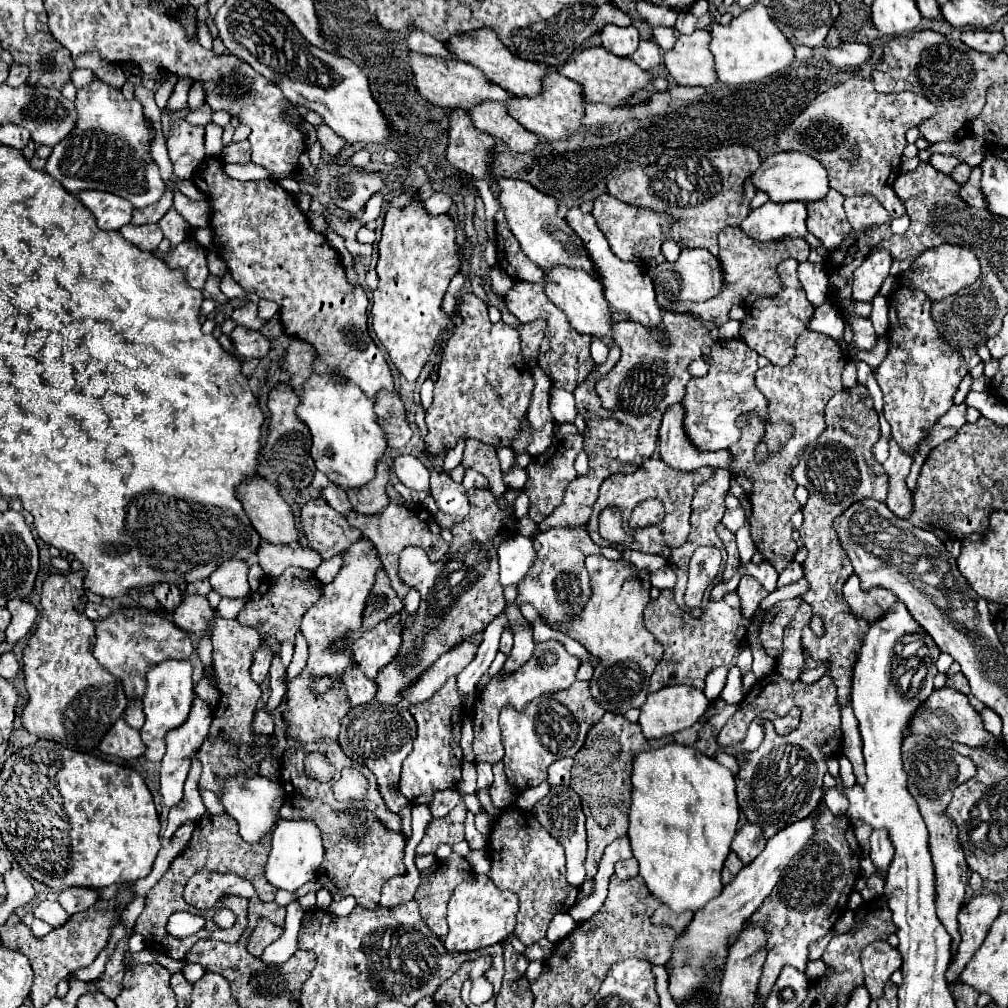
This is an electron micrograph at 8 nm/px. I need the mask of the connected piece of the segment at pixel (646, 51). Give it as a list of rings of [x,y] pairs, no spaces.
[[[652,39],[640,41],[640,47],[636,49],[636,53],[634,53],[634,55],[630,55],[630,59],[632,59],[636,65],[640,65],[644,71],[656,69],[656,67],[662,63],[660,47],[658,47]]]

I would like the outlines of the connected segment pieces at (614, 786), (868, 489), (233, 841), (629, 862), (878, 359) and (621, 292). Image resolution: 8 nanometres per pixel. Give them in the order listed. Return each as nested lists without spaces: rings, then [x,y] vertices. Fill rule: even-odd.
[[[606,713],[598,725],[588,731],[586,745],[574,755],[574,777],[572,789],[580,795],[582,807],[586,813],[588,829],[588,857],[586,857],[586,875],[592,879],[598,873],[598,863],[604,855],[604,849],[618,837],[628,833],[628,811],[632,799],[632,763],[634,757],[642,751],[650,751],[660,745],[672,743],[672,737],[664,737],[664,743],[648,741],[642,735],[638,723],[630,723],[624,715]]]
[[[854,385],[852,389],[844,389],[836,393],[826,405],[826,431],[818,441],[800,455],[798,465],[794,467],[794,481],[804,485],[810,491],[806,507],[802,507],[804,523],[800,527],[800,537],[808,547],[808,559],[804,561],[804,575],[810,583],[808,593],[802,597],[812,605],[814,613],[820,613],[824,619],[824,637],[816,637],[810,629],[804,629],[804,649],[816,661],[826,661],[830,665],[828,675],[834,677],[838,685],[838,701],[848,705],[850,701],[850,685],[852,685],[852,667],[858,657],[858,649],[870,623],[852,615],[850,605],[846,605],[842,587],[850,575],[854,575],[854,567],[850,557],[842,549],[842,543],[832,527],[834,517],[844,513],[854,501],[862,501],[866,497],[884,501],[886,499],[886,473],[882,473],[882,465],[874,459],[872,447],[880,439],[878,415],[874,411],[868,389],[862,385]],[[842,419],[850,419],[858,427],[858,435],[850,435],[842,429]]]
[[[204,815],[204,817],[198,821],[194,833],[192,833],[190,847],[172,861],[172,865],[170,865],[170,869],[164,873],[164,877],[148,891],[148,895],[146,895],[146,907],[144,907],[142,915],[138,917],[138,921],[136,921],[136,925],[134,925],[134,931],[144,935],[144,939],[146,939],[146,943],[148,943],[150,949],[162,951],[164,955],[168,955],[168,957],[172,957],[172,959],[184,959],[184,953],[188,953],[188,951],[192,949],[192,945],[198,943],[200,939],[216,939],[216,941],[224,941],[224,943],[234,943],[234,941],[238,941],[238,939],[242,937],[242,933],[246,931],[246,927],[248,927],[248,899],[226,897],[226,899],[222,899],[222,901],[216,905],[216,909],[206,909],[206,911],[209,912],[208,915],[206,915],[206,912],[200,912],[194,909],[192,905],[188,905],[186,901],[182,901],[184,885],[188,883],[188,879],[190,879],[194,873],[198,873],[198,871],[202,871],[202,869],[216,871],[216,873],[236,873],[236,875],[248,879],[248,881],[254,885],[254,889],[258,891],[258,895],[260,895],[262,901],[272,901],[274,895],[276,895],[276,887],[270,885],[270,883],[266,881],[266,875],[264,875],[264,867],[266,867],[266,861],[268,861],[268,853],[270,853],[270,835],[266,837],[266,841],[264,841],[262,845],[246,845],[246,843],[242,841],[242,837],[238,837],[238,829],[234,827],[234,823],[226,823],[226,815],[222,815],[222,817],[216,817],[216,815],[208,817],[208,815]],[[220,909],[230,909],[230,911],[234,913],[236,922],[230,929],[222,929],[222,927],[214,925],[214,913],[215,911],[220,911]],[[176,911],[190,911],[190,913],[201,915],[206,919],[204,929],[200,929],[198,933],[194,933],[194,935],[190,935],[190,937],[186,937],[186,939],[176,939],[176,937],[172,937],[170,933],[166,933],[166,923],[168,923],[168,917],[170,917],[172,913],[176,913]]]
[[[626,859],[626,861],[618,861],[616,863],[616,875],[620,879],[632,879],[638,875],[638,863],[632,859]]]
[[[876,345],[876,349],[872,349],[870,353],[866,353],[866,351],[858,351],[858,357],[862,359],[862,361],[866,361],[872,369],[876,367],[880,367],[880,363],[886,359],[886,353],[888,353],[888,345],[882,345],[882,349],[878,349],[878,345]]]
[[[574,207],[568,211],[566,221],[570,223],[572,229],[576,229],[576,233],[582,237],[582,241],[586,243],[586,251],[590,253],[590,257],[594,257],[594,263],[598,265],[598,273],[602,277],[602,285],[604,285],[604,295],[606,301],[610,303],[610,307],[614,311],[620,313],[628,313],[630,321],[640,323],[648,329],[660,329],[662,327],[662,307],[656,303],[656,293],[654,293],[654,283],[650,279],[650,275],[636,263],[624,263],[618,261],[618,257],[614,257],[614,253],[608,247],[606,237],[602,235],[602,231],[596,227],[596,221],[590,213],[582,213],[580,207]]]

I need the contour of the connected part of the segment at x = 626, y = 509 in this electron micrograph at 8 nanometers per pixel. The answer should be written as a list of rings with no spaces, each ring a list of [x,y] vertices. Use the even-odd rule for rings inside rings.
[[[648,459],[644,461],[636,473],[632,475],[624,475],[624,473],[618,473],[614,477],[608,477],[602,487],[600,487],[600,495],[598,495],[598,501],[594,505],[594,513],[590,517],[590,521],[586,523],[588,527],[588,533],[592,537],[592,541],[600,547],[612,547],[610,541],[604,541],[598,533],[598,515],[602,509],[610,507],[610,505],[616,505],[622,509],[622,523],[628,521],[628,517],[632,515],[634,507],[646,499],[660,499],[662,505],[666,507],[666,517],[656,523],[654,527],[644,527],[644,529],[636,529],[636,531],[628,531],[636,537],[634,543],[630,545],[614,545],[616,549],[636,549],[636,551],[642,551],[642,553],[654,553],[654,555],[662,555],[668,559],[670,551],[674,547],[682,547],[684,541],[688,539],[688,531],[690,531],[690,501],[692,501],[692,495],[696,491],[698,485],[702,485],[706,479],[710,479],[714,475],[714,467],[700,467],[696,471],[678,471],[678,469],[672,469],[668,467],[664,461],[660,459]]]

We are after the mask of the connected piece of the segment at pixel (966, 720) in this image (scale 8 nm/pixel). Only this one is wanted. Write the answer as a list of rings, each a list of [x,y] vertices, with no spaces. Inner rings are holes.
[[[950,687],[934,689],[932,697],[928,697],[924,701],[920,713],[916,713],[914,723],[910,725],[912,733],[924,735],[924,737],[932,737],[932,739],[946,737],[950,741],[956,741],[956,743],[962,743],[962,745],[968,745],[968,747],[976,747],[976,749],[984,749],[984,751],[992,751],[998,745],[1004,747],[1004,741],[1000,743],[998,737],[994,737],[992,733],[986,731],[980,713],[970,705],[968,697],[962,695],[962,693],[958,693],[958,691],[954,691],[954,689],[950,689]]]

